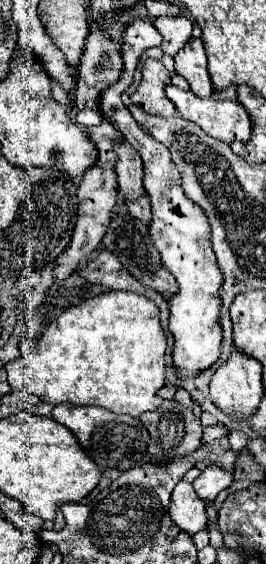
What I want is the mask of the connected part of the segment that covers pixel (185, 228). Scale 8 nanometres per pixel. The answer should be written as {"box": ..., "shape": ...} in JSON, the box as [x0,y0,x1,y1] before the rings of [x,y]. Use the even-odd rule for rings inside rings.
{"box":[100,18,224,380],"shape":[[[136,18],[128,24],[122,38],[124,70],[120,74],[120,80],[114,86],[104,90],[100,98],[100,110],[112,122],[112,126],[122,132],[124,140],[138,150],[144,162],[144,190],[150,198],[152,214],[154,214],[150,224],[150,238],[158,248],[158,252],[162,254],[162,264],[176,276],[180,286],[178,294],[172,296],[168,304],[170,304],[170,332],[174,334],[174,340],[176,340],[172,360],[174,360],[176,376],[186,380],[208,370],[220,358],[222,326],[218,322],[218,312],[220,312],[220,286],[224,280],[212,250],[210,224],[208,224],[208,218],[204,216],[204,210],[184,196],[184,190],[180,186],[180,172],[172,162],[168,148],[156,142],[152,136],[148,136],[136,124],[130,110],[120,100],[122,92],[132,84],[132,76],[140,54],[160,44],[162,44],[160,34],[156,32],[150,20]]]}

